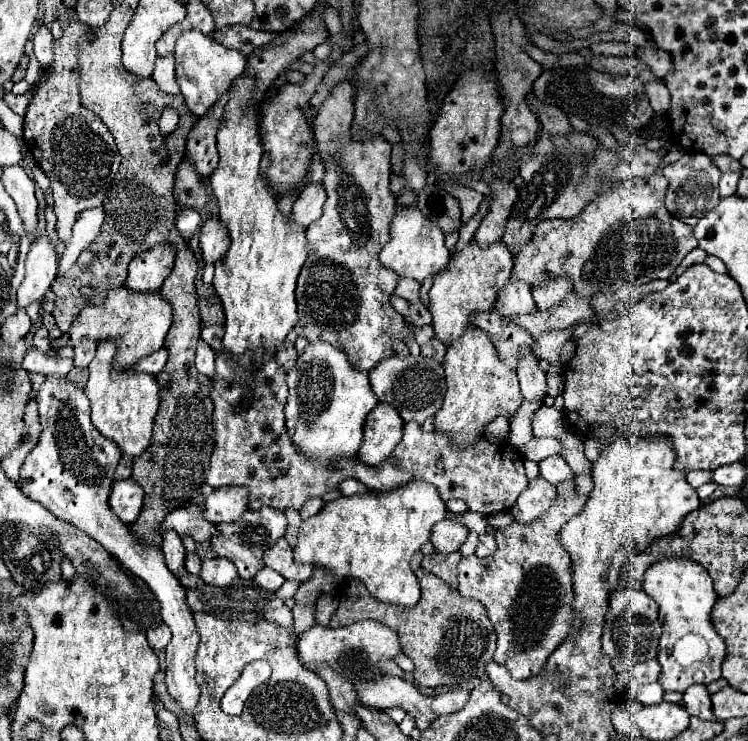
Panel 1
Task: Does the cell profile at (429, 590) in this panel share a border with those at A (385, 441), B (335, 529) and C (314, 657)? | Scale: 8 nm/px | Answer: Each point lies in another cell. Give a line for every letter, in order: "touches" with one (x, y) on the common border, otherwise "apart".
A: apart
B: touches (382, 600)
C: touches (379, 622)

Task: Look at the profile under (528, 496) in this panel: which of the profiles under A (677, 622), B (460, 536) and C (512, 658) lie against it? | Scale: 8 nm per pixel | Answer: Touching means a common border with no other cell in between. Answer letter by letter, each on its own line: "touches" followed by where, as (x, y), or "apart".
A: apart
B: apart
C: touches (540, 516)

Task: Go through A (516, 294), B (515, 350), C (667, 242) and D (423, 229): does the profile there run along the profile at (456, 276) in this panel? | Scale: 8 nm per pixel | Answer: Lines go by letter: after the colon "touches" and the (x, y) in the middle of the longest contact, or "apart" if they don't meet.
A: touches (499, 291)
B: touches (478, 312)
C: touches (512, 265)
D: touches (445, 267)

